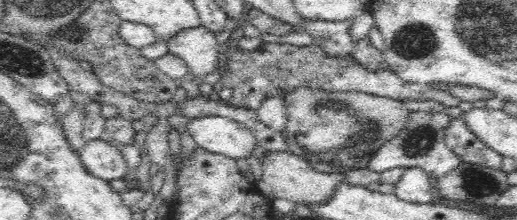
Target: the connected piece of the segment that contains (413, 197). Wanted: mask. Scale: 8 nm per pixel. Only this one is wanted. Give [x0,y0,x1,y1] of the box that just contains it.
[394,168,435,203]

